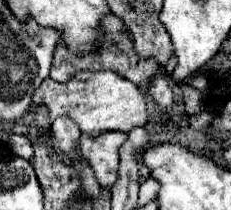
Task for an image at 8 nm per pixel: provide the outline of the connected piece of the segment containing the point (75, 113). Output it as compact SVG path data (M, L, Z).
M78 72L74 74L66 84L54 82L52 78L46 78L40 88L34 92L32 106L28 114L20 120L28 128L26 138L36 144L44 142L46 134L42 134L36 128L36 112L38 108L44 106L48 112L48 126L58 118L58 116L68 116L72 118L80 132L86 136L100 136L104 132L130 132L134 126L146 126L148 124L148 112L146 112L146 98L138 90L136 84L130 80L118 76L116 72Z

